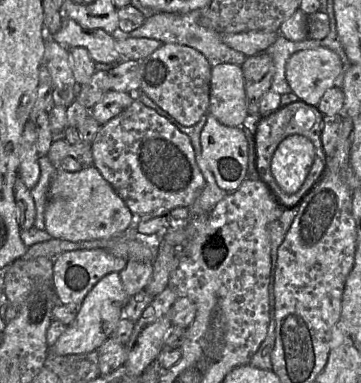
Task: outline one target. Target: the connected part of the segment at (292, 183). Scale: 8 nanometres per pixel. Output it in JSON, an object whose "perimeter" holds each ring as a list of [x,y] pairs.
{"perimeter":[[[290,135],[278,145],[271,161],[271,173],[286,194],[296,193],[303,185],[315,158],[312,142],[303,135]]]}

